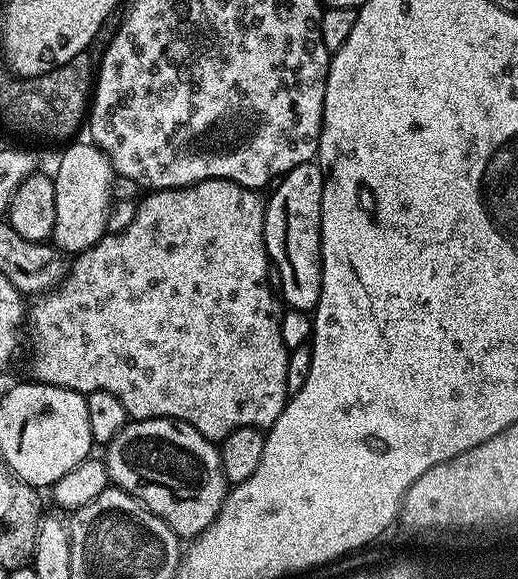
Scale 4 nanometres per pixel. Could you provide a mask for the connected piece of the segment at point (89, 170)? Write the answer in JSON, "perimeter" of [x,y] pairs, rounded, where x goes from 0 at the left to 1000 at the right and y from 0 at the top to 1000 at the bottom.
{"perimeter":[[[143,244],[120,268],[120,283],[108,301],[108,389],[100,408],[102,418],[122,435],[156,437],[183,427],[207,404],[205,383],[216,356],[216,311],[224,297],[210,271],[180,245]]]}

